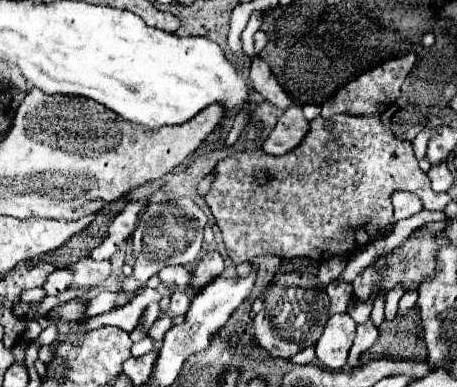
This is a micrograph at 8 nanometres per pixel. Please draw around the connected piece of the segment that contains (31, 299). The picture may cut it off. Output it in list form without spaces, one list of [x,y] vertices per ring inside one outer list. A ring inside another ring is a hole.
[[[33,288],[33,290],[25,290],[25,292],[21,294],[21,300],[23,300],[25,304],[37,306],[45,296],[47,296],[47,294],[45,294],[41,288]]]

